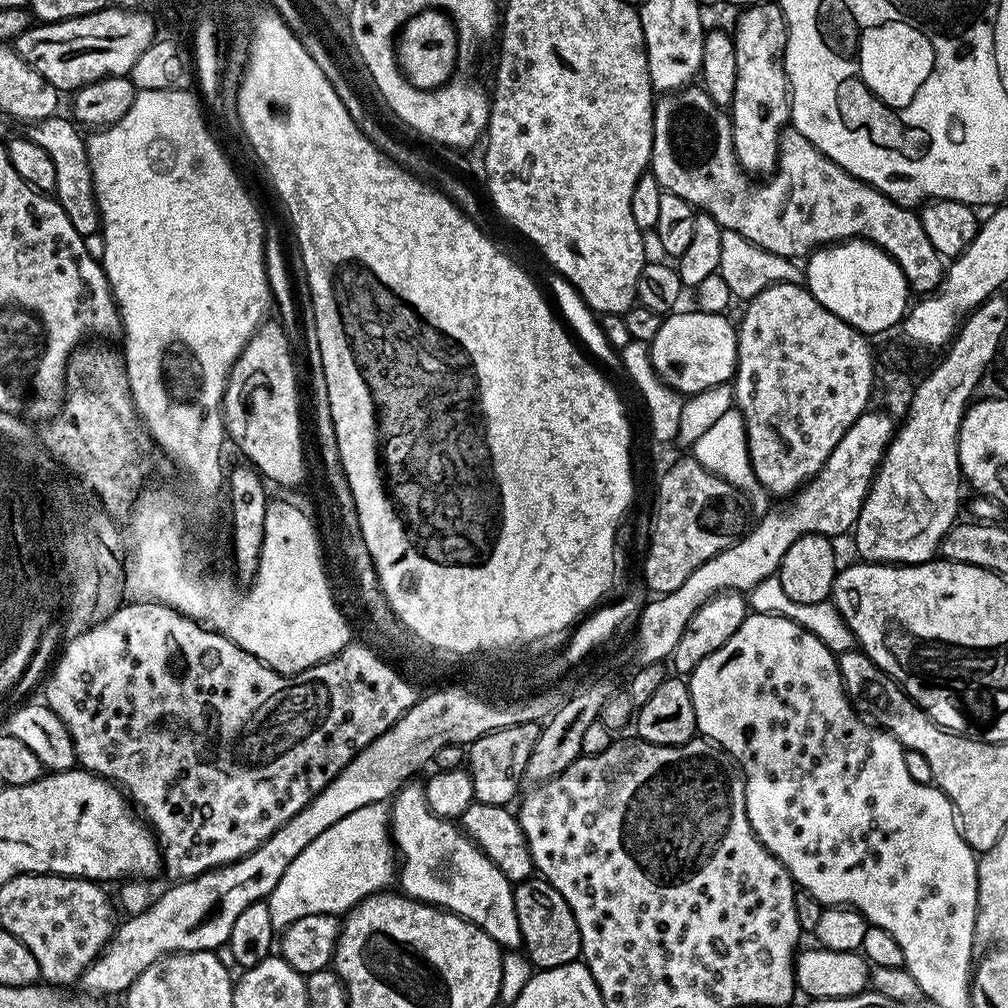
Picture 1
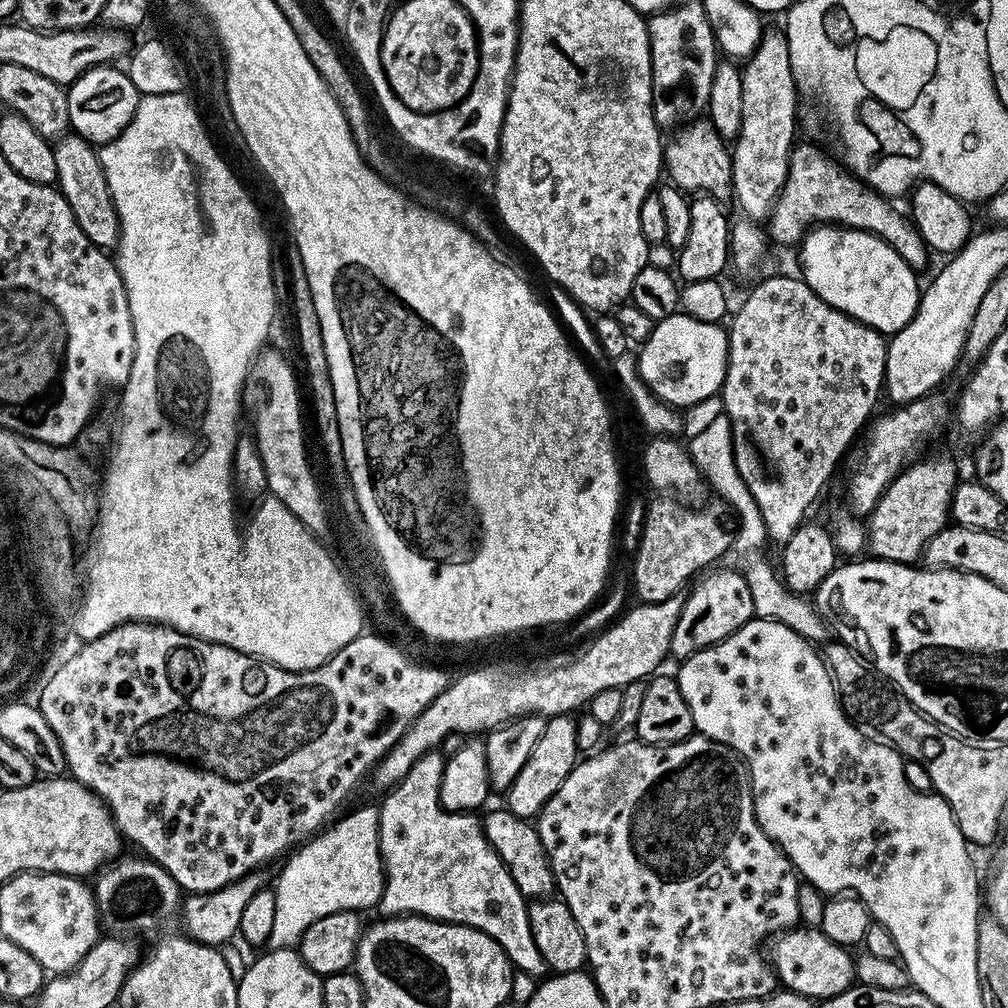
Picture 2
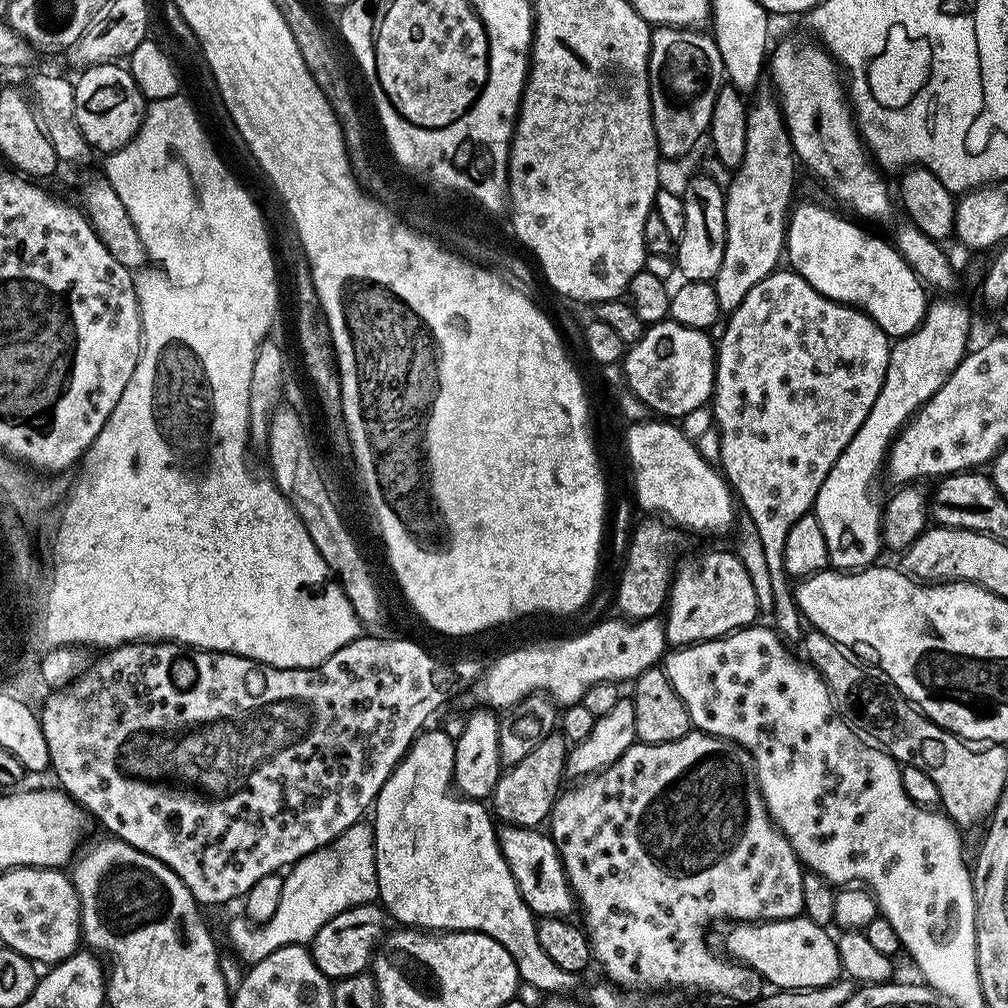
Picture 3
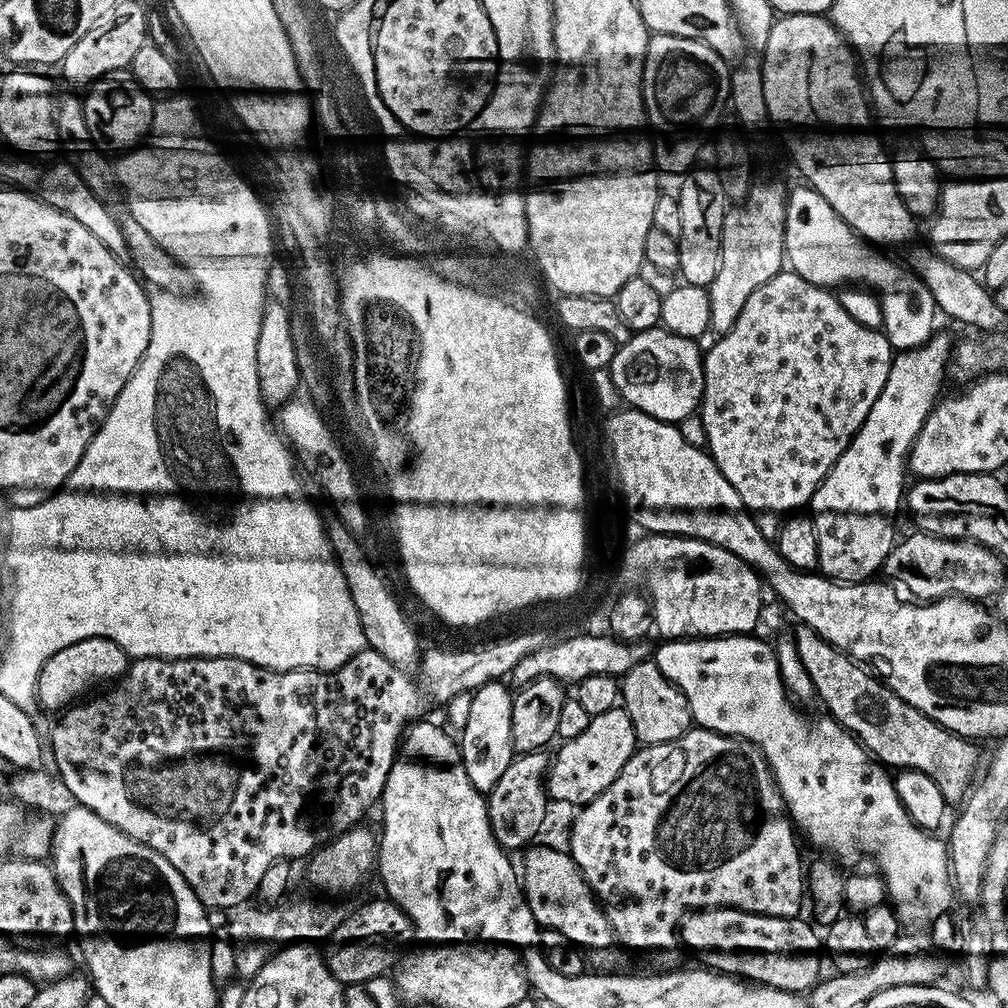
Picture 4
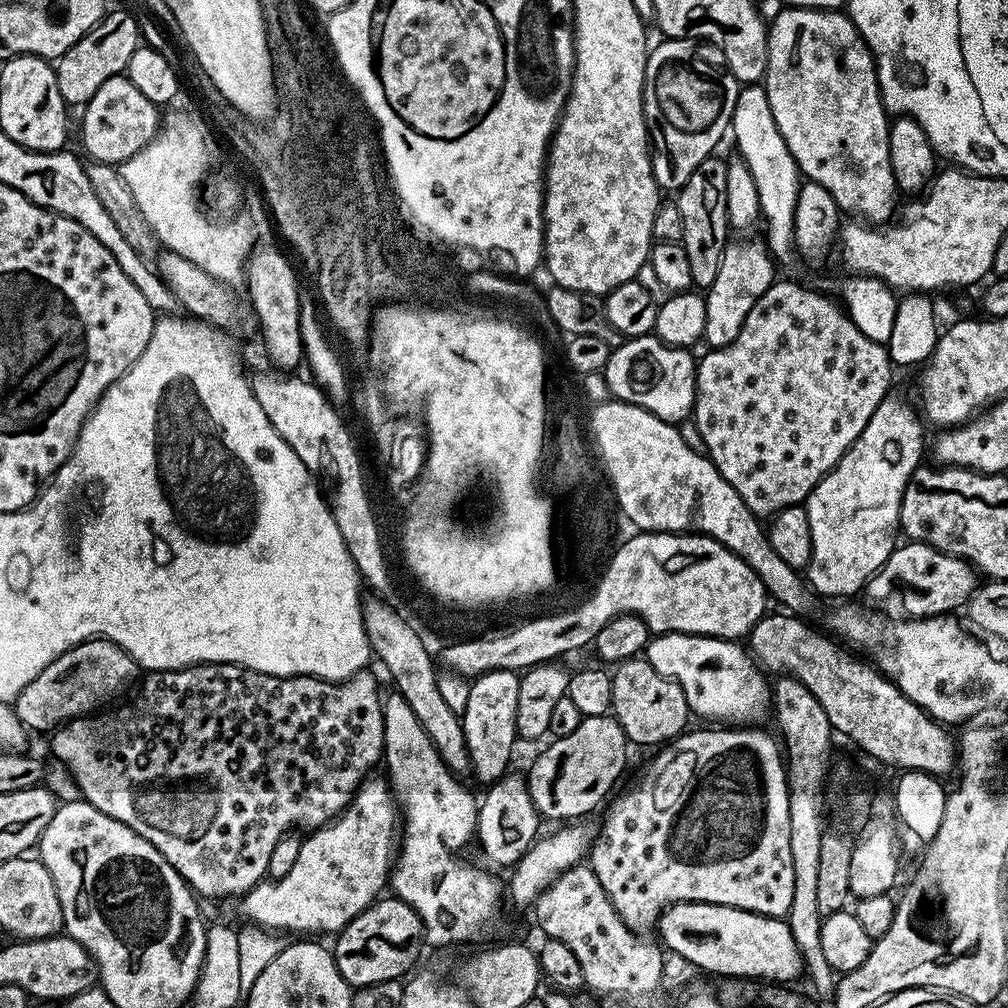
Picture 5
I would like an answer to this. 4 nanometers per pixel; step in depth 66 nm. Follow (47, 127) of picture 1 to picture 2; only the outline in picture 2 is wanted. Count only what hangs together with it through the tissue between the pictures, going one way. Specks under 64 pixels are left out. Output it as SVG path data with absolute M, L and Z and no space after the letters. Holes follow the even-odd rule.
M65 134L55 141L52 153L54 163L58 165L58 190L66 198L82 234L86 234L97 248L115 249L120 243L120 219L106 182L106 170L102 170L99 151L80 136Z

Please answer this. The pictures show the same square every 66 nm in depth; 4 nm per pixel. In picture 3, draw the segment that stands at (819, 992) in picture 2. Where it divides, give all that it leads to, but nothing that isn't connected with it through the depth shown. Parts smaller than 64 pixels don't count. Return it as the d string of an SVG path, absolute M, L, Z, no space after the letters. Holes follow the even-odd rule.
M803 914L794 917L793 920L736 922L729 928L732 929L724 936L725 950L723 949L723 951L736 963L754 969L773 989L821 988L822 986L830 986L836 980L841 979L840 959L833 933L828 928L810 922L808 917Z

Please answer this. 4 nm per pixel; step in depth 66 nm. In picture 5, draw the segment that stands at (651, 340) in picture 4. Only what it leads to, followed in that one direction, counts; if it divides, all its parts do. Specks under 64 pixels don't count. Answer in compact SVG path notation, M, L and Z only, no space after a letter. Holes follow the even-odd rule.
M634 336L625 339L620 348L611 349L603 376L609 393L617 401L645 408L652 415L669 422L691 417L696 404L697 357L686 348L672 348L662 343L659 336Z

